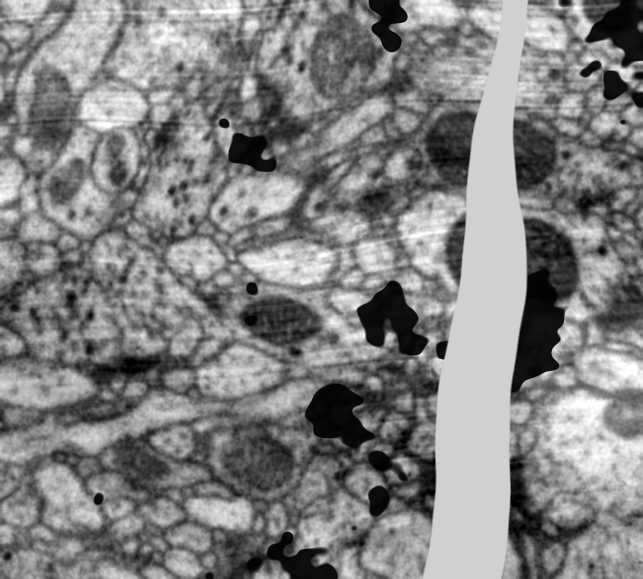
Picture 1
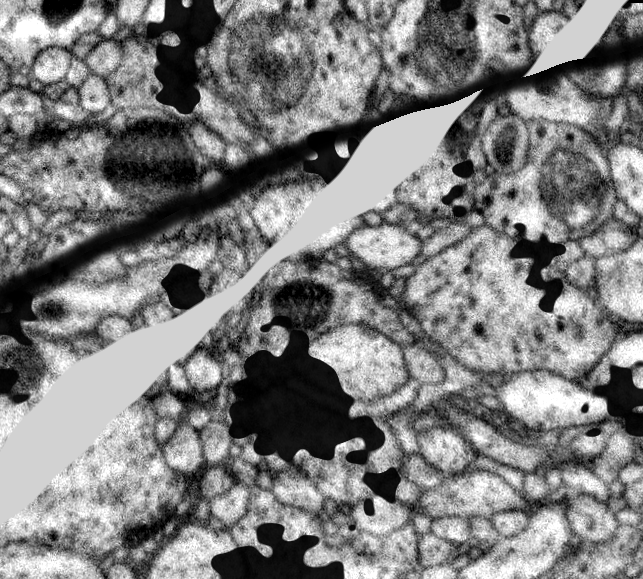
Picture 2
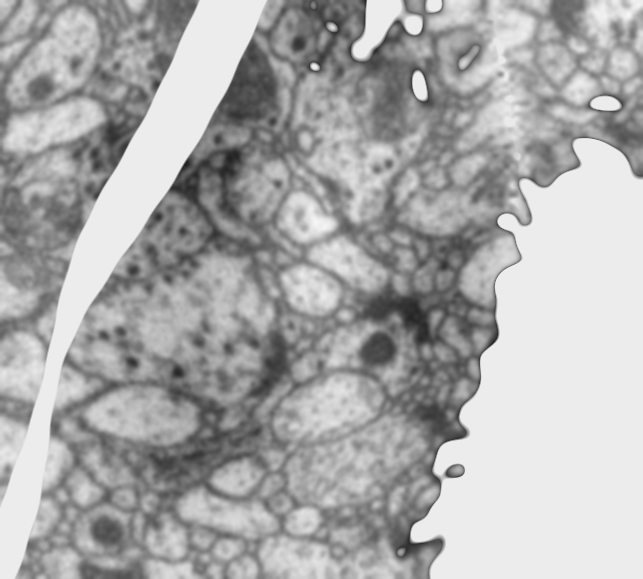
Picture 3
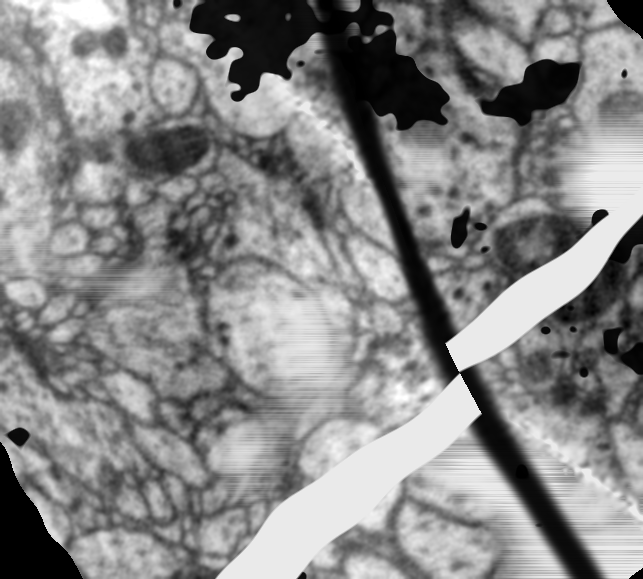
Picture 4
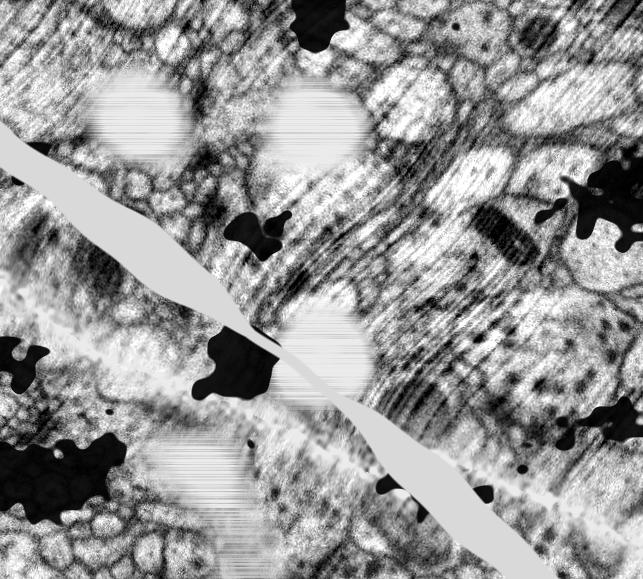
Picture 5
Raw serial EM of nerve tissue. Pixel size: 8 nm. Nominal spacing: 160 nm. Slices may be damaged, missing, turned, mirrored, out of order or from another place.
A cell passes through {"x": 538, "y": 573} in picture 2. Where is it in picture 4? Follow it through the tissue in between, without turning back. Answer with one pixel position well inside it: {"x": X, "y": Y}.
{"x": 114, "y": 554}

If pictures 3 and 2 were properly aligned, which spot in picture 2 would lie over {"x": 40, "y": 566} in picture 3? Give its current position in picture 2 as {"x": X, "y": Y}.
{"x": 636, "y": 546}

